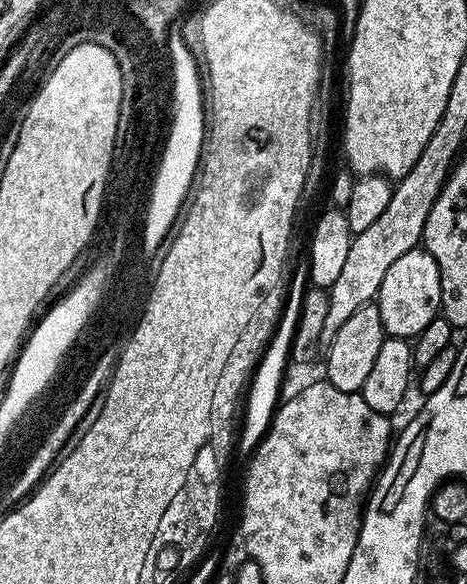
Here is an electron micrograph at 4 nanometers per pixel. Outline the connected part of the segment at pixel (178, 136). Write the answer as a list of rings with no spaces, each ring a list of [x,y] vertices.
[[[172,31],[168,37],[168,59],[175,77],[175,124],[171,132],[171,140],[167,146],[167,156],[157,180],[157,192],[155,192],[155,204],[151,210],[151,224],[149,224],[149,248],[159,252],[164,242],[170,235],[170,228],[176,225],[181,214],[181,209],[190,195],[194,185],[195,176],[198,173],[198,163],[203,152],[203,143],[206,141],[207,116],[201,112],[201,74],[196,57],[195,60],[181,33]]]

